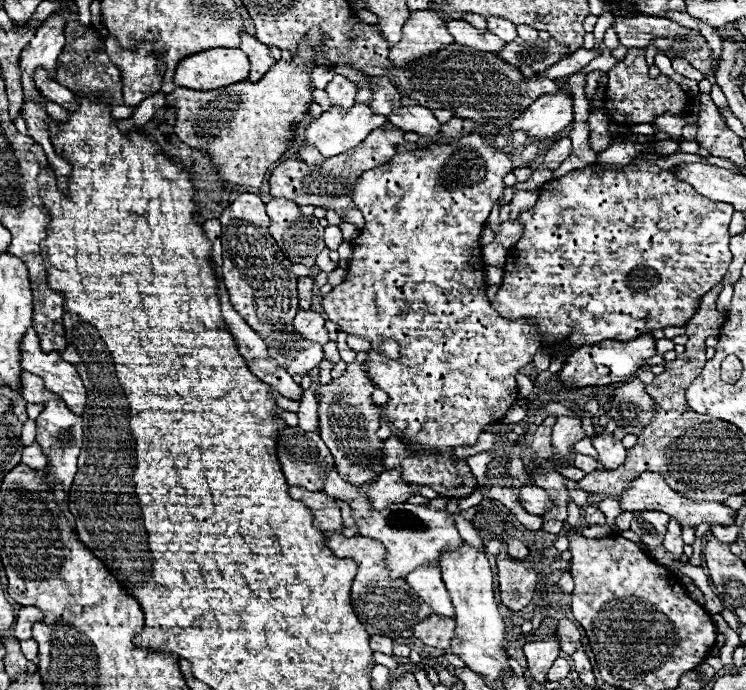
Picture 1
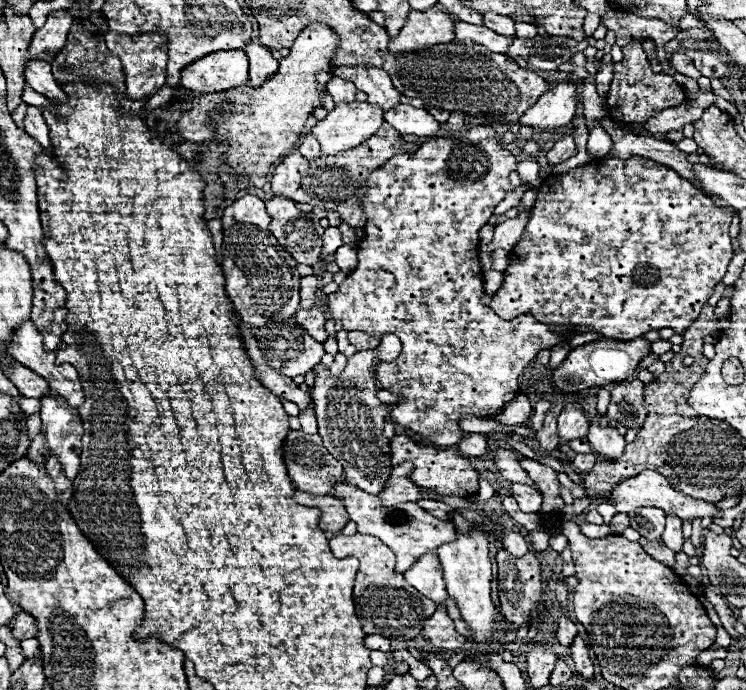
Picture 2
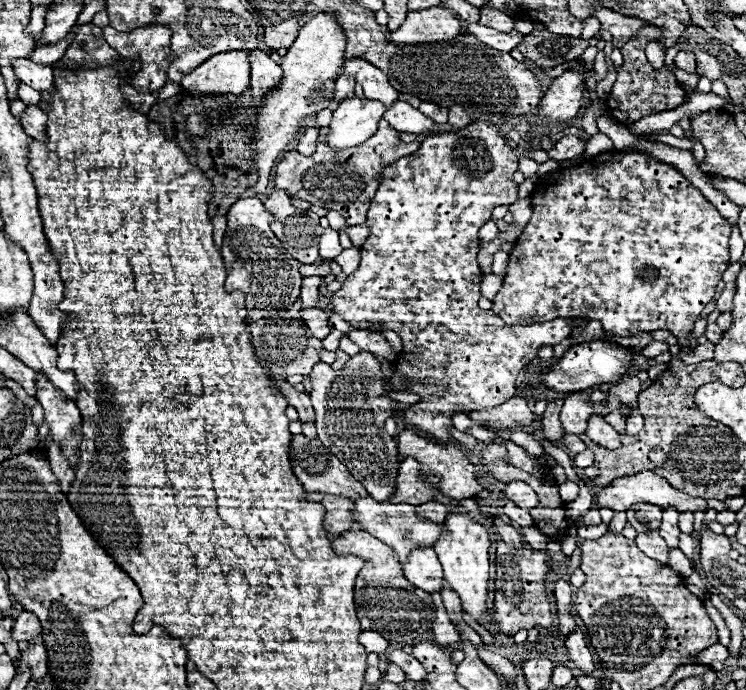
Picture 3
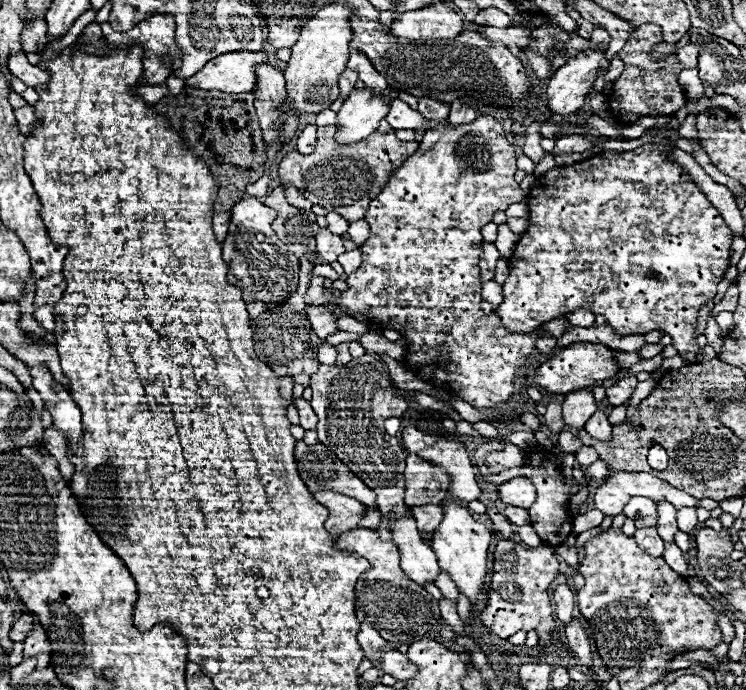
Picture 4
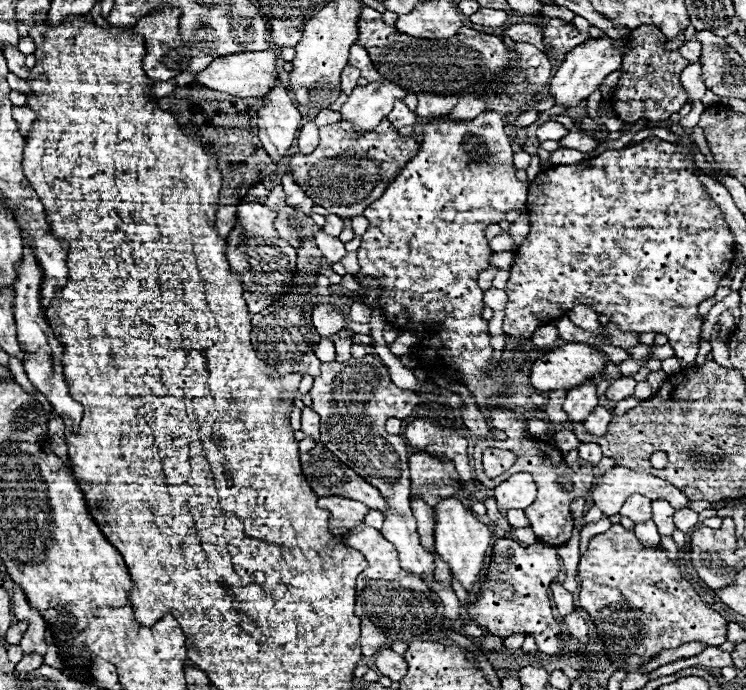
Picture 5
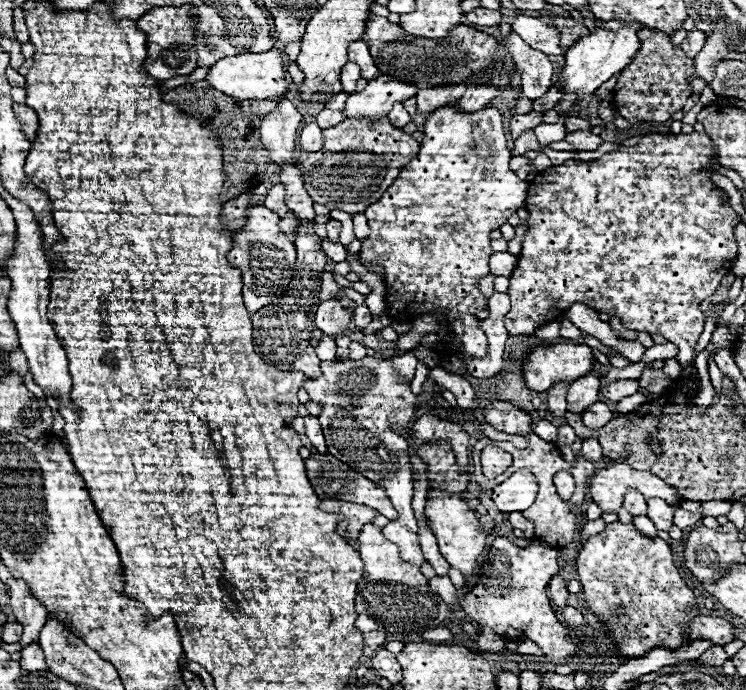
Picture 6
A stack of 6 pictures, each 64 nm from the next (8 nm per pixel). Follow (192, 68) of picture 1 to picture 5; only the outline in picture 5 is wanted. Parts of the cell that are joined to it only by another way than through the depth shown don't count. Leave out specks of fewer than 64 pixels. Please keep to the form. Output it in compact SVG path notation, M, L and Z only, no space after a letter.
M274 50L240 52L240 54L220 56L206 70L196 74L198 84L202 84L210 90L226 92L230 96L238 96L238 98L262 98L274 86L274 78L278 78Z

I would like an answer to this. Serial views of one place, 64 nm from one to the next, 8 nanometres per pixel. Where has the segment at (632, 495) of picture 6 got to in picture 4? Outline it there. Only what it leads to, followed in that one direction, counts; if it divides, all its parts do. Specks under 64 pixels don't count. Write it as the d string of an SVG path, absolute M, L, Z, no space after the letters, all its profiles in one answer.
M634 496L626 506L624 506L624 514L636 524L636 528L648 528L648 526L656 526L656 502L642 498L642 496Z

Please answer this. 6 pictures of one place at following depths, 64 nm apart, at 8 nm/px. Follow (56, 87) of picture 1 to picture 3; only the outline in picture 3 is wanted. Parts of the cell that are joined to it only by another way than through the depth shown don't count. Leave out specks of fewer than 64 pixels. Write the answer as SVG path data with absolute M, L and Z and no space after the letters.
M20 58L14 62L14 70L16 70L16 76L32 86L34 90L38 92L56 92L54 90L54 74L52 74L52 68L48 64L36 64L28 58Z

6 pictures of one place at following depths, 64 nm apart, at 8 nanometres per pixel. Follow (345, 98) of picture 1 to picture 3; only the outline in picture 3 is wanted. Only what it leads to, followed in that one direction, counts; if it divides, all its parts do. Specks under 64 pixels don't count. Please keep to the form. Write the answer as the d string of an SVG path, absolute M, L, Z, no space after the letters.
M346 74L338 76L334 80L334 98L340 102L340 100L352 96L354 94L354 86L356 86L356 82L354 82L352 76L346 76Z

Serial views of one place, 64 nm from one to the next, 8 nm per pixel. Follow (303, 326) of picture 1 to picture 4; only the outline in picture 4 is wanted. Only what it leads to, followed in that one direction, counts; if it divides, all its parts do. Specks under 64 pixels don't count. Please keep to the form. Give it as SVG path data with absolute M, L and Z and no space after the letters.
M308 306L306 308L306 316L308 316L310 324L312 324L314 334L318 338L322 338L322 340L338 330L338 326L336 326L336 314L326 310L324 306Z

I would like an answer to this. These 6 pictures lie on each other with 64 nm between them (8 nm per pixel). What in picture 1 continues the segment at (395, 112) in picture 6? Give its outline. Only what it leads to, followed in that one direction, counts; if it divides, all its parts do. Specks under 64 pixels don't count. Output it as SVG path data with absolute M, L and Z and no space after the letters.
M402 106L396 108L396 112L392 112L392 116L388 116L388 122L394 124L396 128L400 128L402 132L416 132L420 136L432 138L440 132L440 122L436 120L436 116L432 114L432 110L424 108L424 106Z

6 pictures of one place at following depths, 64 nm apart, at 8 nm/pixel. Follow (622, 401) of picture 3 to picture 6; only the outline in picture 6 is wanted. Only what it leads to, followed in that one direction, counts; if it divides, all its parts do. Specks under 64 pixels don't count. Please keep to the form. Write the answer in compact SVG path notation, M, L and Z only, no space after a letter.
M616 380L610 386L602 388L602 394L612 402L618 402L618 400L622 400L626 396L636 394L636 392L638 392L638 382L636 380Z

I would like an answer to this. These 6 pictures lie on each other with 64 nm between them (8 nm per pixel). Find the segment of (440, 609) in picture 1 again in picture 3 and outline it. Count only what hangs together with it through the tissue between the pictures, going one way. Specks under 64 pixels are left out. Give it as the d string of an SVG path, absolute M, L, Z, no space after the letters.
M416 548L404 566L404 576L408 582L412 582L416 588L428 592L428 594L440 594L442 592L442 568L436 558L436 552L432 548Z

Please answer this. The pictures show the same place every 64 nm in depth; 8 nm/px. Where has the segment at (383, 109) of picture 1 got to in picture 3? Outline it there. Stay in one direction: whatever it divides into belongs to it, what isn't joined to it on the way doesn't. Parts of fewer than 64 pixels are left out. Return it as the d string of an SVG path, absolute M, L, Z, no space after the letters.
M348 60L342 68L342 74L352 74L356 82L364 88L368 100L378 100L386 108L390 108L398 100L398 92L390 86L386 74L364 60Z

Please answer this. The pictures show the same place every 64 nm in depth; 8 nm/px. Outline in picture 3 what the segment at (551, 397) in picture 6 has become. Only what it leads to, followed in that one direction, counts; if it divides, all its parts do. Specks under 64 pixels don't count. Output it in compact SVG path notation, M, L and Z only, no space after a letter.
M556 400L556 402L550 402L546 412L542 414L542 434L544 434L544 440L548 440L548 442L562 440L562 436L564 436L564 430L562 430L560 418L558 418L560 408L562 408L562 400Z

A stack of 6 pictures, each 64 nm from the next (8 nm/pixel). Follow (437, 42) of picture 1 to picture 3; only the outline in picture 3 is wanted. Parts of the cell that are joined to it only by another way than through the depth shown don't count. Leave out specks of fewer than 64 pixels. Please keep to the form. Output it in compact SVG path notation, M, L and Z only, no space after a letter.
M432 6L426 10L408 12L406 22L392 32L392 42L400 44L422 44L422 42L440 42L452 40L460 34L462 22L442 6Z

